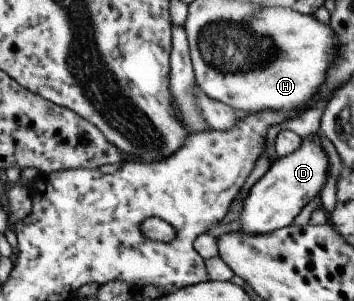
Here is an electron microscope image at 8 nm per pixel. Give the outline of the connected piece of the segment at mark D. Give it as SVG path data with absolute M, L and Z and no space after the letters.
M322 129L303 138L301 148L283 158L277 158L270 171L255 183L244 199L240 225L243 232L265 234L288 227L302 213L302 209L320 195L329 178L330 160L318 138Z

